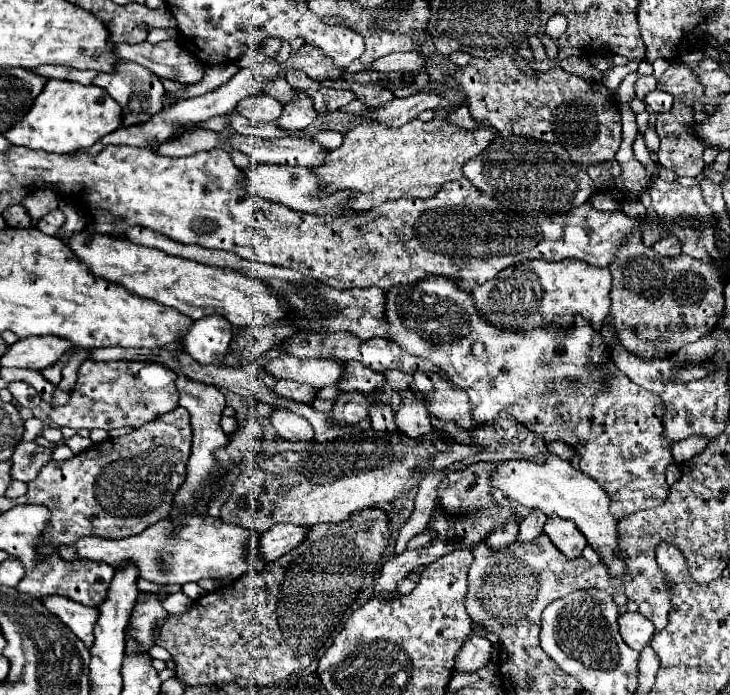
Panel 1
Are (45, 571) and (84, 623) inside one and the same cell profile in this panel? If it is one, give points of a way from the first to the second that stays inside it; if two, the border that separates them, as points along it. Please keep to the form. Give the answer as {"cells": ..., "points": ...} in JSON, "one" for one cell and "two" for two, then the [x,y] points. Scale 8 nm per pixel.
{"cells":"two","points":[[41,599],[44,596],[60,595],[66,598],[70,598],[70,600],[74,600],[74,602],[79,602],[81,605],[84,606],[98,607]]}

